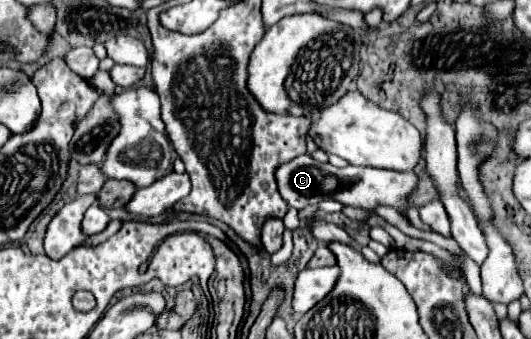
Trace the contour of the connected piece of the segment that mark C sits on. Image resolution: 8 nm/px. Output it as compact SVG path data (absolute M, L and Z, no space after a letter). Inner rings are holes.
M304 154L286 164L280 164L276 170L276 182L280 196L296 210L302 210L310 204L318 204L330 196L340 200L344 206L374 208L376 204L386 204L404 210L406 196L416 188L418 178L414 176L414 172L392 172L370 166L334 168L332 164L322 164L314 160L310 154Z

